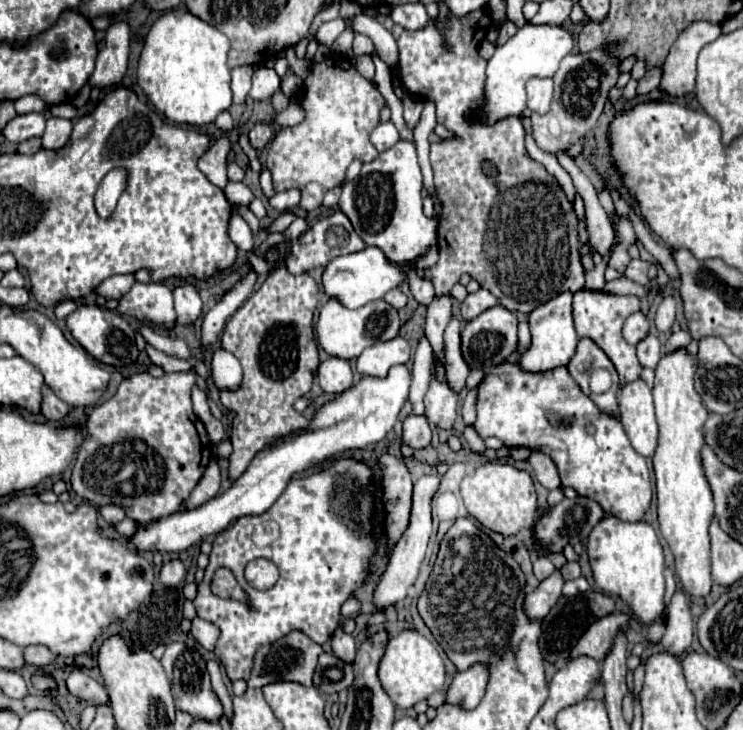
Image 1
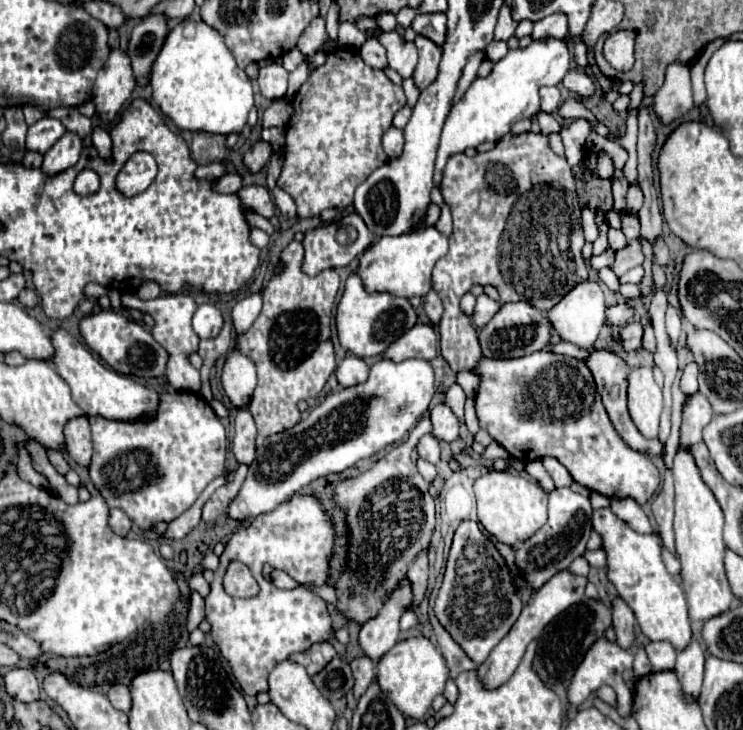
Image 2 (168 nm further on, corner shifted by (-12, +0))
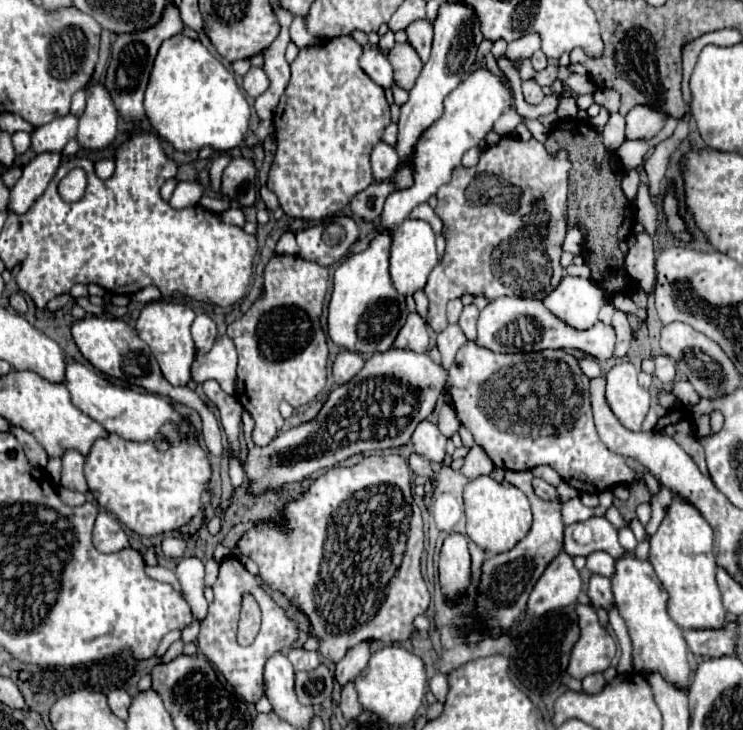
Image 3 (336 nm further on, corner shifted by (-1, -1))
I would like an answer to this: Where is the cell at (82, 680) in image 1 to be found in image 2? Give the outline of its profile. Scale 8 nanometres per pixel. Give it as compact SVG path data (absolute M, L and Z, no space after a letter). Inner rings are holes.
M118 683L116 687L110 687L108 699L110 699L110 703L112 703L116 709L120 709L120 711L124 711L124 713L130 711L132 701L130 701L130 689L128 689L126 685L120 685L120 683Z

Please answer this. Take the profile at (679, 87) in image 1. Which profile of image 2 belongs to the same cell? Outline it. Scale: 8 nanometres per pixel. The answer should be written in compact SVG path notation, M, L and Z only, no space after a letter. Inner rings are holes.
M672 63L666 71L662 89L654 95L654 111L662 123L670 123L694 107L690 65Z

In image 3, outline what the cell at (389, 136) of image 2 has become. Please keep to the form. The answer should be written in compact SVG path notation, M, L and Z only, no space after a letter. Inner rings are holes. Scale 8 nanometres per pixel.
M379 142L373 152L371 152L371 170L373 170L373 182L385 182L397 168L399 164L399 156L395 152L395 148L391 148L385 142Z

